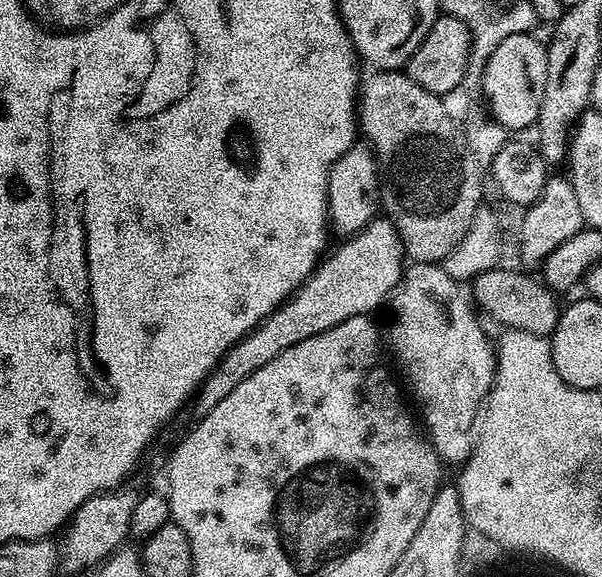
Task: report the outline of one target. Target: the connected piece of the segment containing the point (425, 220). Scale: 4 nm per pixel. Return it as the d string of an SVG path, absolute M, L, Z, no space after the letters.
M381 70L371 72L368 78L366 75L362 79L361 89L357 95L357 130L362 137L363 134L367 137L364 138L366 145L370 146L375 152L375 163L379 165L379 201L381 210L385 217L397 228L397 232L403 241L404 255L412 263L442 263L443 258L449 256L449 252L453 252L453 248L457 248L461 236L465 236L465 232L469 232L469 224L473 224L473 216L485 202L485 198L483 198L483 178L479 175L481 167L475 162L475 158L467 146L464 127L460 125L457 119L445 112L440 95L433 92L425 92L425 88L421 88L421 84L409 80L409 76L405 72Z

